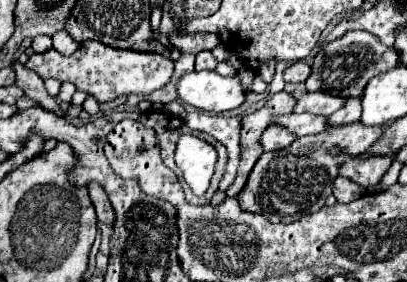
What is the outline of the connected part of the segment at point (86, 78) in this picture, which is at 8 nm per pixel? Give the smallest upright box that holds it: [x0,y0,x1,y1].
[28,41,174,103]

